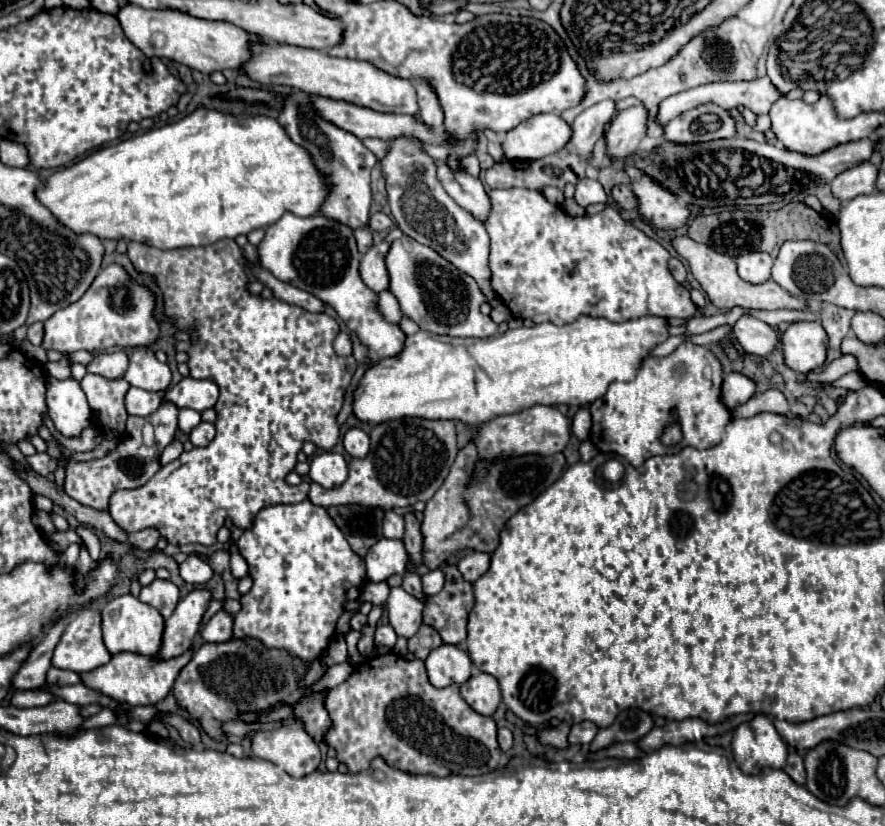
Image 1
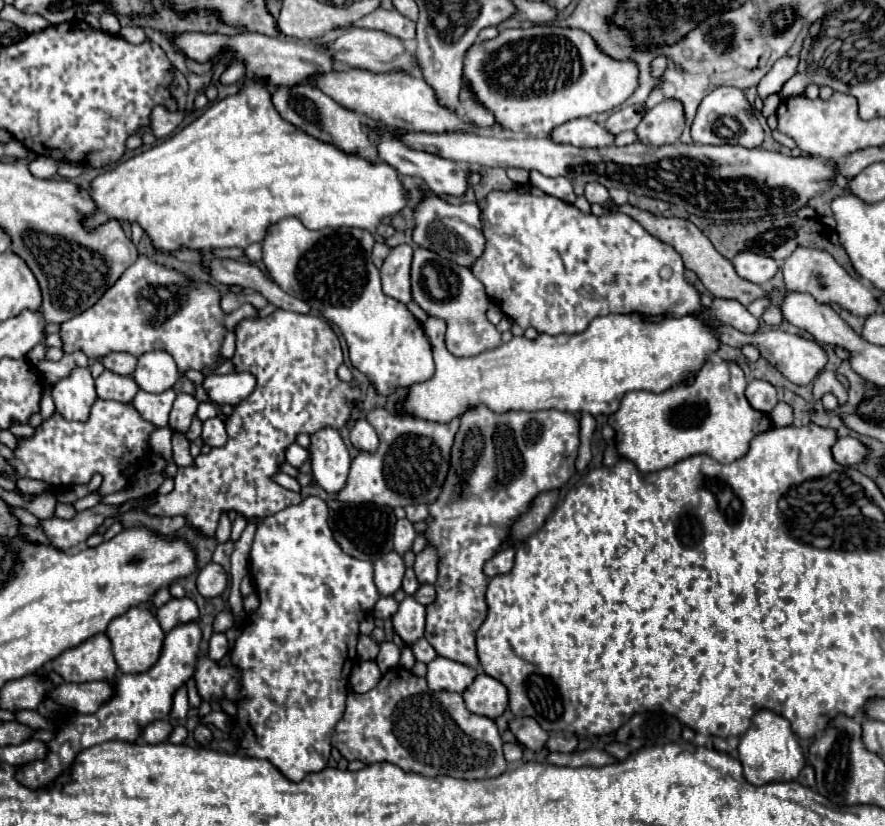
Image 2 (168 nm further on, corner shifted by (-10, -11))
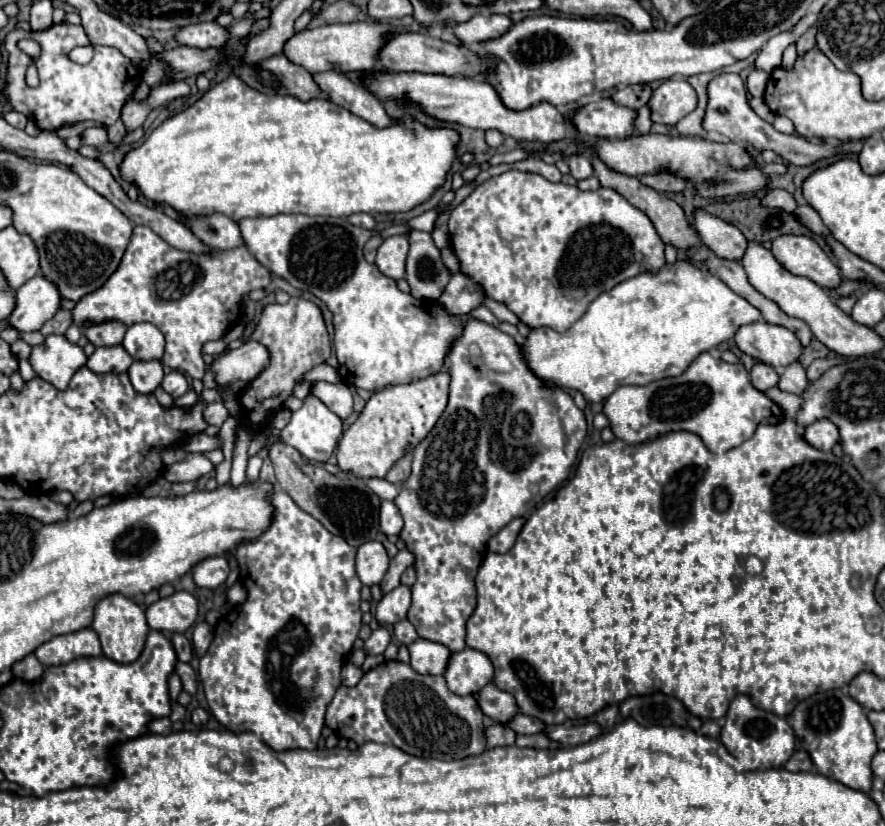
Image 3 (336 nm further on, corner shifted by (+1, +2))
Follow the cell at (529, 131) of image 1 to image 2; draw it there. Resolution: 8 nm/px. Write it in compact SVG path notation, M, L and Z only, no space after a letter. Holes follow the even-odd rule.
M573 119L567 121L559 127L555 127L555 131L549 133L549 139L555 139L555 143L571 143L573 147L607 147L613 143L615 135L607 133L599 123L595 123L593 119Z

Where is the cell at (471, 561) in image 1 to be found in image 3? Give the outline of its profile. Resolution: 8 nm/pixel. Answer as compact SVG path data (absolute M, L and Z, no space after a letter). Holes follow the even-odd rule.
M520 516L520 518L514 518L508 526L504 526L496 536L490 538L490 542L488 542L488 550L490 550L490 552L498 552L498 554L508 552L508 550L514 546L516 536L520 534L524 522L526 522L526 520L524 520L522 516Z

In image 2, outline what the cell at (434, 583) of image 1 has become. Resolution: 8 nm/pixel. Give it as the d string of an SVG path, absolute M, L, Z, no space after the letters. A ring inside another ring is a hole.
M421 585L415 593L415 599L421 603L421 605L431 605L435 601L435 587L433 585Z

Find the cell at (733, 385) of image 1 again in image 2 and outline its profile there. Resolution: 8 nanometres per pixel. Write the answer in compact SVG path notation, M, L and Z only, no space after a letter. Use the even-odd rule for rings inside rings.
M751 381L745 389L745 395L751 407L761 413L769 413L777 405L777 389L767 381Z

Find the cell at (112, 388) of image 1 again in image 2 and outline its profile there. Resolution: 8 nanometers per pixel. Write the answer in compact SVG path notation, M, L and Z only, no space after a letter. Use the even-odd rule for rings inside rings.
M107 369L95 379L95 389L97 389L99 399L113 399L119 403L131 403L135 393L139 391L133 377L115 375Z

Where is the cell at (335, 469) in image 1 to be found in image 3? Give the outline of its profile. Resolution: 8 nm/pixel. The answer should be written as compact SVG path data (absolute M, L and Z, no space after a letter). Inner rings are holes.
M310 394L302 400L302 406L292 412L290 422L280 430L280 440L284 444L294 446L304 458L308 458L312 462L326 462L332 456L332 452L340 440L342 424L344 422L340 416L332 414L332 410L328 410L324 406L324 402L320 402L316 396Z

